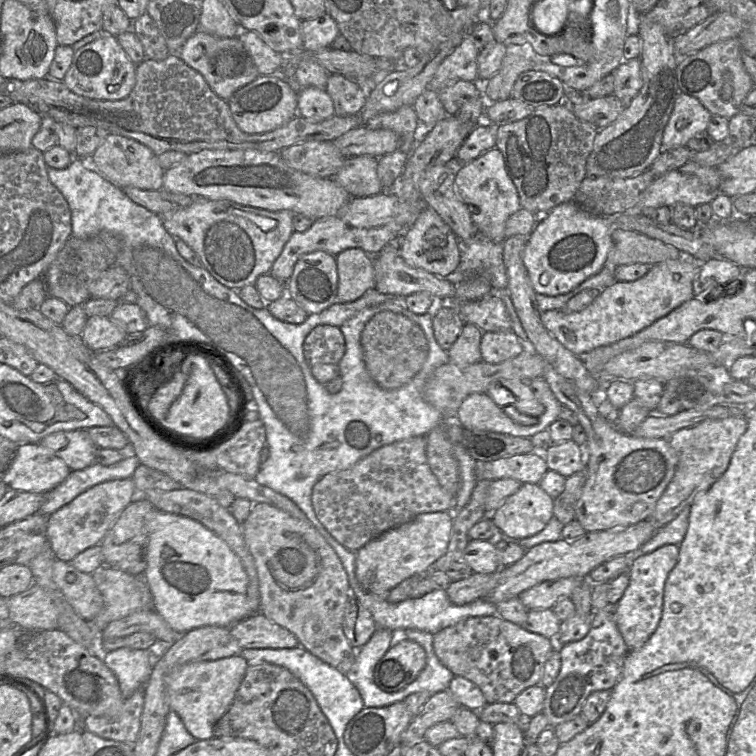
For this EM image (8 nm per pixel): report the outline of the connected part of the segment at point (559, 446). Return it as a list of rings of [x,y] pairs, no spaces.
[[[572,439],[551,443],[542,452],[548,469],[565,478],[585,469],[585,450]]]

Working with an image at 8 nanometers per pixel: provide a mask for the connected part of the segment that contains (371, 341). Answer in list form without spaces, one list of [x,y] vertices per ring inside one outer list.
[[[384,310],[375,314],[361,333],[364,361],[371,378],[384,389],[408,383],[422,368],[429,346],[423,330],[406,316]]]

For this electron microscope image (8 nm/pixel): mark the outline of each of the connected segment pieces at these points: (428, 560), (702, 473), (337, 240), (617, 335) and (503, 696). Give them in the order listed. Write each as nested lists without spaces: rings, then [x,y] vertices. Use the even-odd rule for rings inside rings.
[[[452,512],[423,513],[372,539],[356,551],[355,574],[358,583],[368,592],[387,595],[403,580],[426,575],[430,566],[446,553],[452,526]]]
[[[746,415],[732,416],[721,420],[708,420],[683,428],[671,435],[669,444],[678,456],[675,473],[652,514],[645,520],[661,528],[672,521],[696,497],[708,490],[727,470],[740,437],[747,429]]]
[[[392,191],[366,197],[351,197],[335,215],[314,220],[306,231],[293,231],[269,273],[287,283],[297,260],[306,253],[318,250],[336,256],[346,249],[360,248],[369,255],[377,255],[410,227],[411,212],[402,210],[402,205]]]
[[[683,255],[650,267],[642,278],[622,282],[615,281],[601,290],[594,301],[578,312],[548,310],[540,313],[544,327],[568,350],[580,356],[595,348],[614,344],[647,328],[656,320],[694,297],[692,282],[699,274],[701,261]]]
[[[498,614],[485,617],[469,617],[455,625],[442,629],[433,636],[433,648],[440,662],[455,676],[475,683],[482,691],[487,704],[512,703],[525,689],[541,684],[544,666],[550,655],[558,649],[555,639],[525,630],[501,618]]]

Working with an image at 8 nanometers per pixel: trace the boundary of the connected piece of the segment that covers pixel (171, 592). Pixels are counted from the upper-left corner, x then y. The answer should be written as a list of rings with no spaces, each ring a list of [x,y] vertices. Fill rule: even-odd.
[[[154,510],[148,515],[147,567],[143,574],[152,596],[153,609],[179,635],[203,626],[231,627],[249,616],[247,575],[232,549],[200,522]]]

